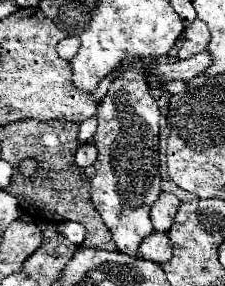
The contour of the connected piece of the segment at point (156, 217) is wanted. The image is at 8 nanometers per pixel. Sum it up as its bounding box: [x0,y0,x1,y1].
[151,191,179,231]

